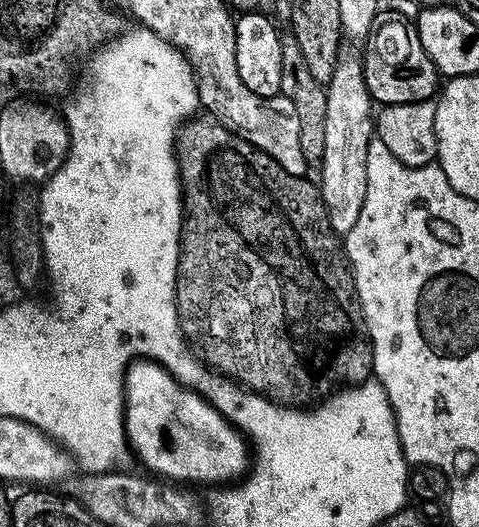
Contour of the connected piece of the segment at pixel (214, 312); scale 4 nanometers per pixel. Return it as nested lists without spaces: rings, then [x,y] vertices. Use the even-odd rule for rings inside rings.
[[[210,114],[195,115],[179,128],[176,155],[182,195],[178,198],[178,220],[174,227],[174,247],[168,260],[164,303],[172,308],[172,330],[176,330],[178,339],[182,339],[180,346],[186,348],[186,354],[194,360],[194,364],[200,365],[202,372],[208,373],[213,380],[226,380],[227,386],[238,388],[245,396],[258,396],[259,402],[271,404],[281,412],[309,408],[312,402],[329,397],[343,386],[353,386],[371,379],[374,351],[370,345],[370,334],[366,330],[354,274],[344,255],[343,245],[328,222],[328,210],[322,201],[321,187],[306,176],[288,174],[267,152],[253,148],[242,136],[229,132]]]

